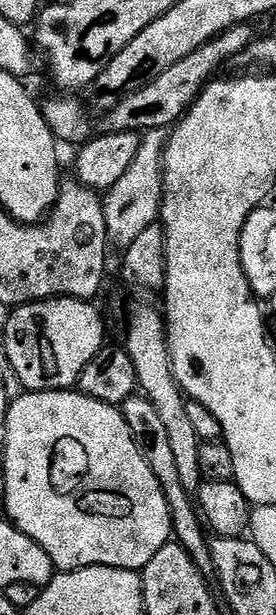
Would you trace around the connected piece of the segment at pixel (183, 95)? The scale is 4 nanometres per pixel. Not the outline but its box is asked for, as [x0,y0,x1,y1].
[108,22,256,134]

